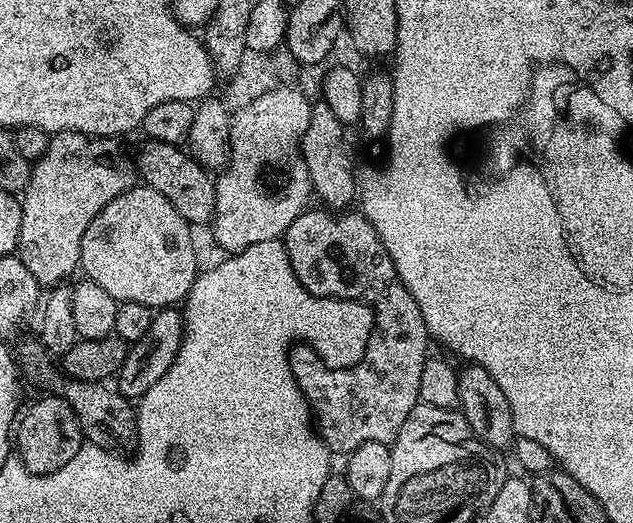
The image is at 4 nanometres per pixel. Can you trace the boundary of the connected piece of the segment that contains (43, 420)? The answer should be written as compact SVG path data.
M46 394L30 409L21 413L16 424L16 456L34 476L47 476L64 462L72 462L72 458L82 449L84 437L78 424L76 414L68 406L68 402L58 394Z

